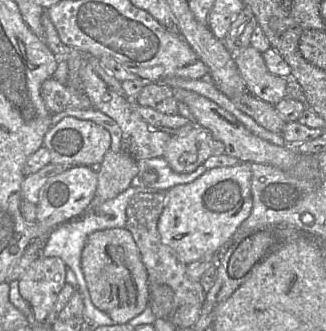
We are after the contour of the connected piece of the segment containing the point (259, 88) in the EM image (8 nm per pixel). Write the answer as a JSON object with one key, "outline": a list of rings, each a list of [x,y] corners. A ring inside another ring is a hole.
{"outline":[[[249,45],[233,54],[248,92],[273,105],[286,97],[287,78],[272,74],[260,51]]]}

